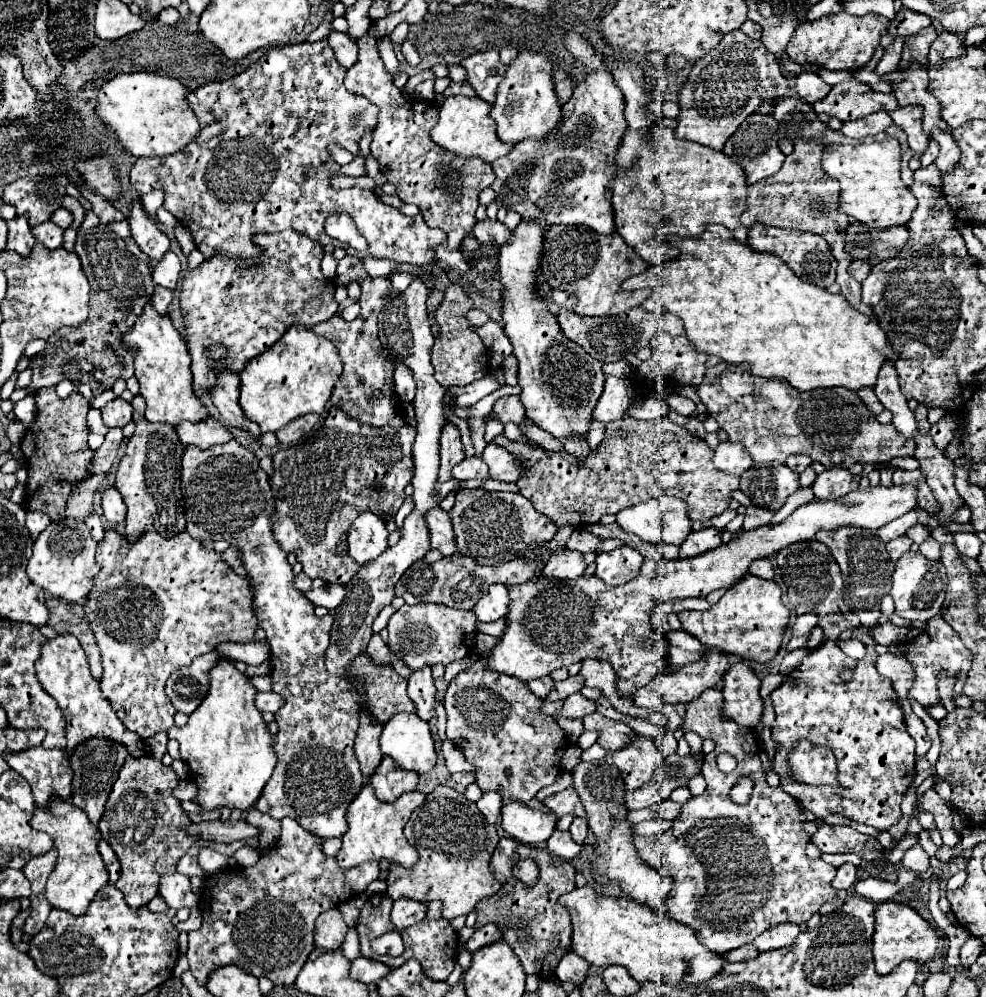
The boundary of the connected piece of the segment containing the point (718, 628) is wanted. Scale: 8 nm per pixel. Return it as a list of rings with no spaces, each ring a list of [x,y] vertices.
[[[747,575],[741,579],[741,583],[737,583],[737,587],[725,591],[725,595],[711,609],[681,611],[679,621],[683,629],[699,639],[707,649],[767,663],[777,655],[783,643],[783,633],[789,625],[789,611],[781,601],[781,589],[775,581]]]

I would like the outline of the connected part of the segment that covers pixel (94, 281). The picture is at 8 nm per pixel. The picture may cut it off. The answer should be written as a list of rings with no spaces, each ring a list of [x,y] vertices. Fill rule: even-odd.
[[[91,211],[85,215],[83,225],[79,227],[75,253],[79,255],[83,273],[91,283],[89,317],[79,327],[65,327],[65,331],[59,329],[57,333],[53,333],[45,349],[31,359],[29,369],[33,371],[33,377],[27,387],[27,395],[43,387],[57,385],[63,379],[63,363],[69,359],[79,361],[81,381],[91,387],[93,397],[99,397],[105,389],[111,389],[119,377],[129,379],[133,375],[135,357],[133,351],[121,343],[121,337],[135,325],[135,317],[141,317],[143,307],[147,305],[147,301],[151,301],[151,295],[155,291],[151,271],[143,261],[131,255],[125,241],[107,225],[101,225],[97,215]],[[67,341],[75,347],[67,347]]]

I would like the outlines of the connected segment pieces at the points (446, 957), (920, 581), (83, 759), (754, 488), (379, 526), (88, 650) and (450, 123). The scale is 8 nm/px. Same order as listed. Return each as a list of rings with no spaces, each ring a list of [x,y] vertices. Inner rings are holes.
[[[431,901],[425,921],[413,925],[413,929],[401,931],[401,935],[403,935],[403,943],[405,943],[405,953],[401,955],[403,959],[417,959],[423,967],[423,973],[433,981],[445,981],[451,975],[451,971],[457,963],[455,961],[457,935],[449,927],[449,921],[445,921],[445,917],[441,917],[441,901]]]
[[[905,553],[893,573],[893,587],[891,597],[895,601],[895,613],[899,617],[905,617],[909,621],[929,621],[933,619],[941,607],[945,597],[945,585],[947,585],[947,573],[941,561],[927,561],[921,553]]]
[[[89,739],[83,745],[75,749],[71,755],[71,767],[73,767],[73,797],[71,803],[83,809],[91,823],[97,827],[97,823],[103,817],[107,797],[113,789],[113,783],[119,777],[119,771],[127,759],[127,749],[123,745],[117,745],[115,741],[103,741],[103,739]]]
[[[779,465],[775,469],[745,471],[741,475],[739,489],[751,499],[755,507],[777,511],[799,487],[799,475],[785,465]]]
[[[371,511],[361,513],[349,527],[347,543],[349,543],[349,555],[359,563],[365,565],[373,557],[381,555],[389,543],[387,543],[387,529],[385,521],[381,517],[373,515]]]
[[[47,599],[47,609],[49,609],[49,627],[53,627],[59,635],[75,635],[87,655],[91,675],[95,679],[101,679],[101,657],[99,649],[91,631],[91,625],[87,617],[83,615],[83,607],[75,603],[65,603],[65,601],[55,601]]]
[[[463,95],[447,97],[439,111],[439,123],[431,129],[431,139],[437,145],[441,145],[443,149],[457,153],[461,157],[477,155],[477,157],[485,159],[487,163],[493,163],[495,159],[507,155],[513,149],[513,145],[503,143],[497,137],[495,119],[489,113],[491,113],[491,105],[481,101],[479,97],[463,97]]]

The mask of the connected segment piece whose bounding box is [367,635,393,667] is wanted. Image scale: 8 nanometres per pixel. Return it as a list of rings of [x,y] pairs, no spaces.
[[[373,635],[371,641],[369,641],[369,647],[367,647],[367,653],[369,657],[375,657],[377,661],[381,661],[381,665],[393,665],[391,663],[391,653],[389,653],[389,647],[385,645],[385,641],[381,639],[381,635]]]

